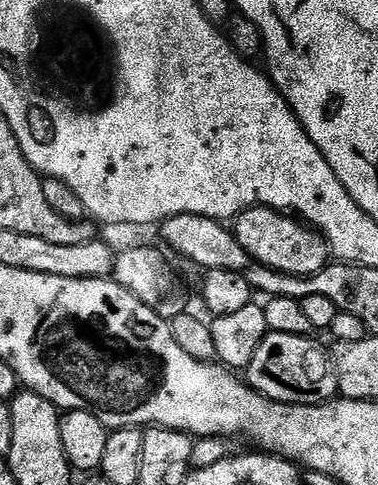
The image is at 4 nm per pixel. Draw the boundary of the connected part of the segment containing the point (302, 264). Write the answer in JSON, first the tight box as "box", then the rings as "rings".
{"box":[235,205,330,277],"rings":[[[254,205],[236,216],[236,223],[235,234],[239,245],[260,266],[271,267],[274,271],[288,275],[308,277],[322,271],[330,262],[330,244],[312,226],[298,221],[292,214],[264,205]]]}

